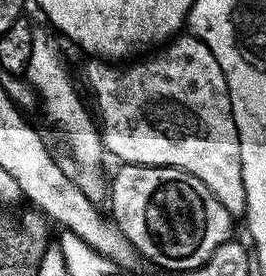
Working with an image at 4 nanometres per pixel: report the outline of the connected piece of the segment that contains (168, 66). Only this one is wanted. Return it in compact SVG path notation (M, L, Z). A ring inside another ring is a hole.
M180 33L162 44L160 55L140 58L140 63L116 65L98 57L90 60L87 67L87 83L95 94L93 111L103 136L103 146L119 158L120 164L140 163L146 167L176 167L201 181L229 209L232 217L247 213L245 181L241 177L241 145L235 118L231 116L231 98L217 65L217 57L193 34Z

